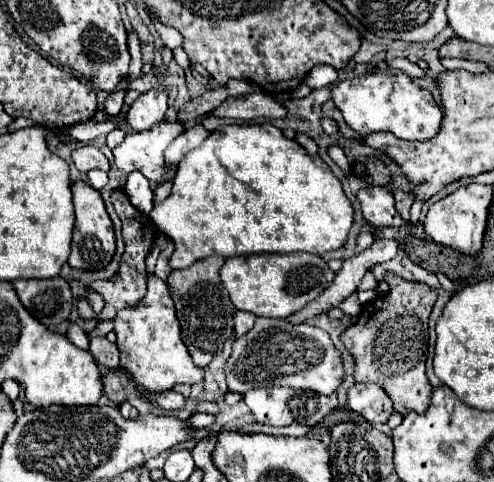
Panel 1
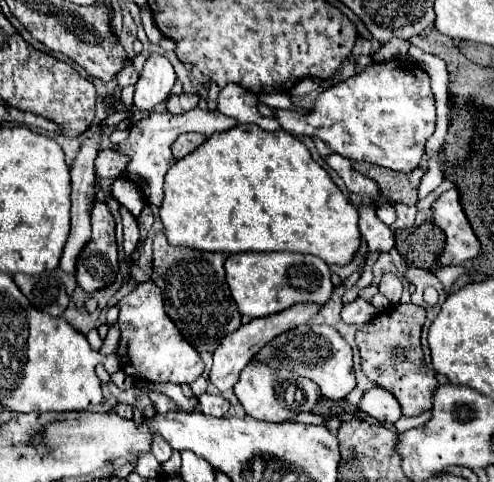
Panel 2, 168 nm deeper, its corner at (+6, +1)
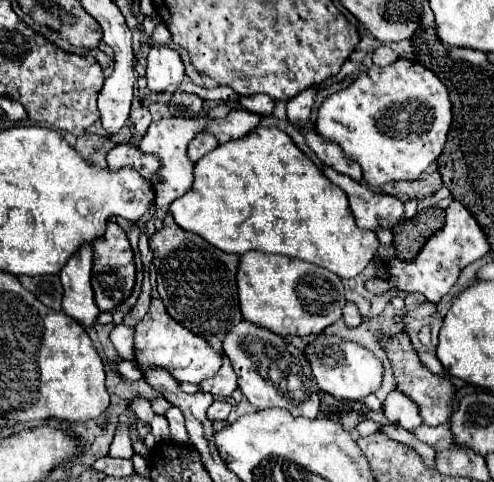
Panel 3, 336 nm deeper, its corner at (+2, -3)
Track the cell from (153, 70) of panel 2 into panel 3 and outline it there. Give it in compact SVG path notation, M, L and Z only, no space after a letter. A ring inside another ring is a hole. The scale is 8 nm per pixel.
M153 45L147 57L147 87L151 93L163 93L169 85L179 85L185 69L177 51Z

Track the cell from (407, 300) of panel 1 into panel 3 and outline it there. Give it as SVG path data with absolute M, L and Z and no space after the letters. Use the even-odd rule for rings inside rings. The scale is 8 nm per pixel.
M399 331L397 335L383 335L379 337L379 345L383 347L383 351L387 353L391 367L393 367L393 379L399 385L401 393L405 393L409 399L413 399L413 403L417 403L421 419L425 425L441 425L447 423L451 413L453 413L453 395L455 395L455 387L443 379L433 375L421 361L419 355L407 335L407 331Z

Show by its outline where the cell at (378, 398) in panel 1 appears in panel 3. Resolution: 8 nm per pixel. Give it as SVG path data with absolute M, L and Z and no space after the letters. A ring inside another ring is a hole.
M395 389L395 391L391 391L387 395L387 399L383 403L383 413L389 419L389 423L399 425L399 427L403 427L407 431L421 425L417 405L409 397L405 397L399 389Z

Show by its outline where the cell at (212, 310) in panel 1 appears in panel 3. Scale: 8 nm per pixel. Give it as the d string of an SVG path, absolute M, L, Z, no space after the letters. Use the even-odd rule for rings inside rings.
M169 213L165 215L163 229L155 231L151 237L149 247L153 251L153 265L157 269L157 291L167 313L191 333L207 341L223 341L229 327L243 321L235 283L239 257L215 249L195 233L183 231L175 225Z

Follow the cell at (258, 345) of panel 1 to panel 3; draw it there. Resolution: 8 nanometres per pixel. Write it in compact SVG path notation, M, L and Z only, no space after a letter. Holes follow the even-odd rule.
M321 333L305 345L303 355L313 369L313 375L317 379L319 389L337 397L337 399L361 401L363 397L367 397L369 393L375 393L381 387L383 365L373 353L369 353L359 343L353 343L353 341L343 339L339 335Z

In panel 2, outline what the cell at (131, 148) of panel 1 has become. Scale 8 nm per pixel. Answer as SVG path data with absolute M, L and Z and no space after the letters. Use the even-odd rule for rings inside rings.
M199 107L191 109L189 113L183 115L171 115L169 111L165 113L149 113L145 119L139 119L137 123L131 125L131 133L129 137L117 145L117 149L125 155L129 155L131 163L125 169L125 177L131 179L133 183L137 183L137 187L143 191L145 199L153 205L161 205L163 199L163 181L165 181L165 173L169 171L171 165L175 165L175 157L171 153L171 145L173 141L181 135L181 133L201 133L205 137L211 137L213 133L223 133L229 131L237 125L237 119L233 117L225 117L219 111L203 111Z

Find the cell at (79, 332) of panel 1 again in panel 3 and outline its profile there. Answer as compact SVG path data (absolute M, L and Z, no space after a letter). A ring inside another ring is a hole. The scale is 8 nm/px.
M120 360L118 363L118 371L125 379L131 381L138 381L143 377L141 370L137 367L134 360Z

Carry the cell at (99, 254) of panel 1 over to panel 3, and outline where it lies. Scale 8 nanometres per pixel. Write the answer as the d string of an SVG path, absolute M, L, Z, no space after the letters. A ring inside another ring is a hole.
M109 221L105 237L93 241L93 253L95 255L93 255L91 285L93 285L93 293L95 293L95 303L97 303L99 311L109 311L109 309L117 307L119 303L123 303L131 295L131 289L133 289L133 283L135 283L133 251L129 247L129 241L127 241L123 227Z

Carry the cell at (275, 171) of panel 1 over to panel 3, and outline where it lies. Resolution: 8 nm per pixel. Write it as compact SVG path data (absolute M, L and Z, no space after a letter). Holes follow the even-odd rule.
M255 127L245 137L219 145L195 163L193 175L193 187L171 203L169 213L181 229L201 235L207 243L225 253L243 255L251 249L277 253L327 267L339 277L357 277L379 249L377 235L361 231L355 225L345 191L335 183L329 183L317 165L301 153L285 131L277 127Z

